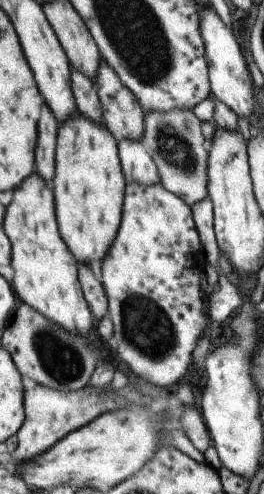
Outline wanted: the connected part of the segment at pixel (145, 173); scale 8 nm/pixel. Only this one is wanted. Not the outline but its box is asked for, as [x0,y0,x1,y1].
[118,139,159,184]

